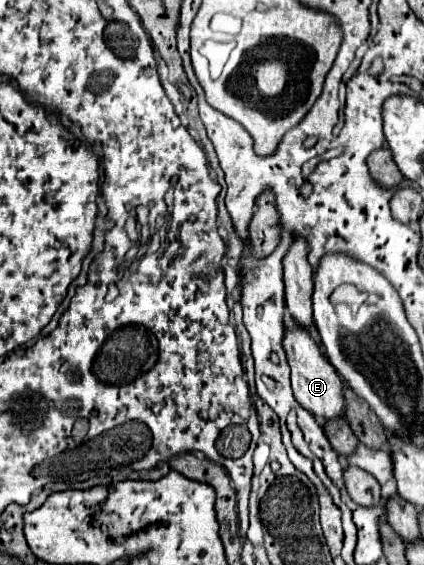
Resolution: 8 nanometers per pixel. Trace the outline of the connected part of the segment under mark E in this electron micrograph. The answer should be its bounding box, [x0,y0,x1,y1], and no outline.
[283,327,345,421]

